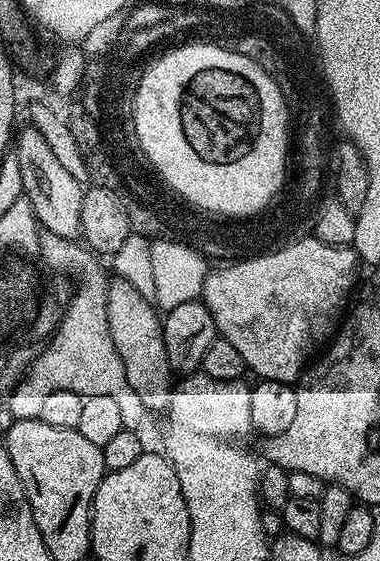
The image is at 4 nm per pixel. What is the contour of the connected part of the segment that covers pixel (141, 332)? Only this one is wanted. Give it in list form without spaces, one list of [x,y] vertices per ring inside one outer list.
[[[120,278],[112,279],[107,286],[107,329],[113,338],[113,346],[121,358],[121,366],[125,366],[125,378],[129,378],[129,386],[133,386],[137,398],[141,398],[141,402],[147,407],[148,413],[166,413],[167,409],[171,407],[173,387],[171,376],[173,377],[173,369],[165,350],[165,338],[163,337],[160,313],[129,282]]]

